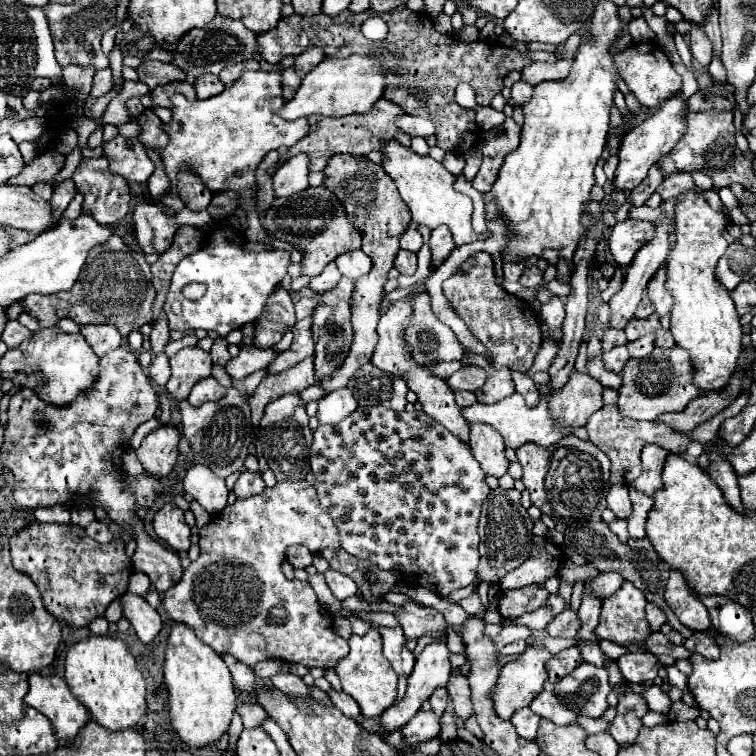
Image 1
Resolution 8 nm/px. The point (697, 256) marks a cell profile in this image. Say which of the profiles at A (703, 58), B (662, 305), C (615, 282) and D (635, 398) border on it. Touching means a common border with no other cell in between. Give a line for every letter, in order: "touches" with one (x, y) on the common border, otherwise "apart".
A: apart
B: touches (666, 289)
C: apart
D: touches (693, 366)

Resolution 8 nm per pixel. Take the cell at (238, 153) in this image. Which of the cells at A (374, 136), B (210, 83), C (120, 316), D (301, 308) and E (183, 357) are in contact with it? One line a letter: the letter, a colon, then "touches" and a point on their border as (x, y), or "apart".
A: touches (306, 135)
B: touches (211, 96)
C: apart
D: apart
E: apart

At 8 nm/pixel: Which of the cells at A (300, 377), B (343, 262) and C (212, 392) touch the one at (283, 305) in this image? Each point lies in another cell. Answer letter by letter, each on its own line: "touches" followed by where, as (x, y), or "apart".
A: apart
B: apart
C: apart

